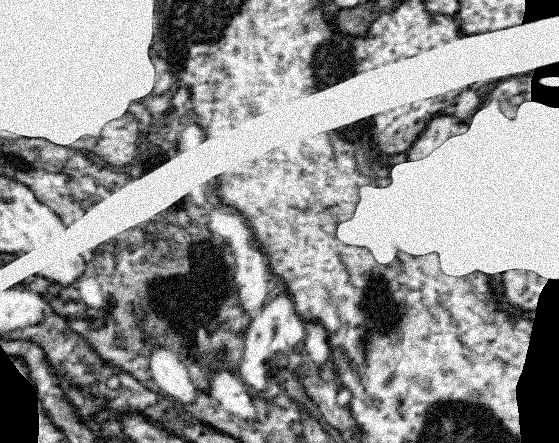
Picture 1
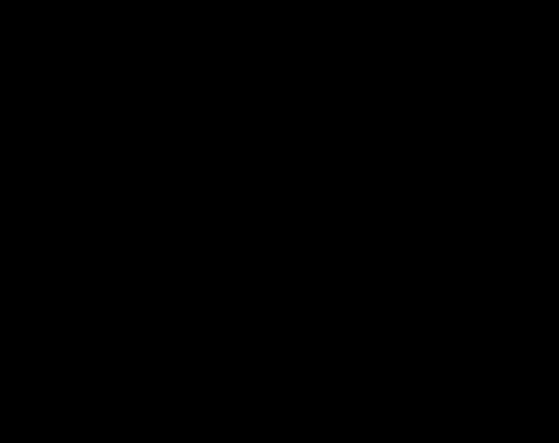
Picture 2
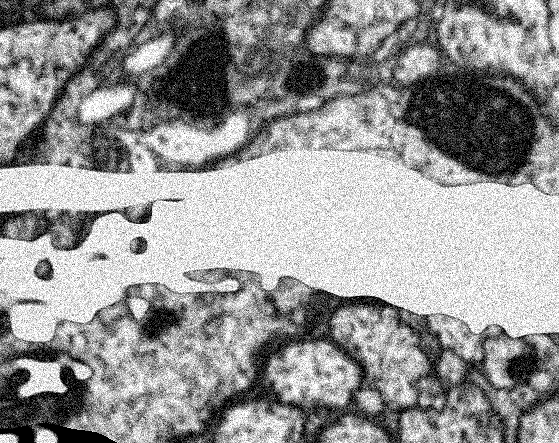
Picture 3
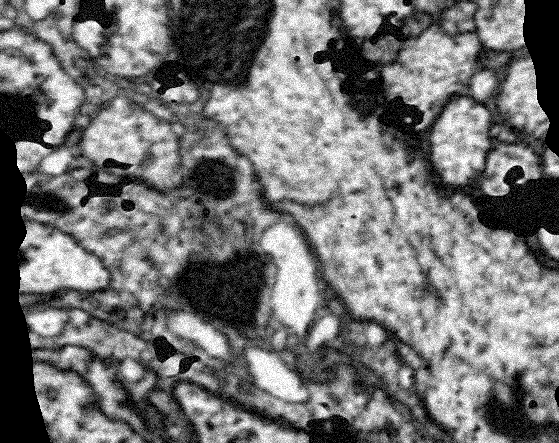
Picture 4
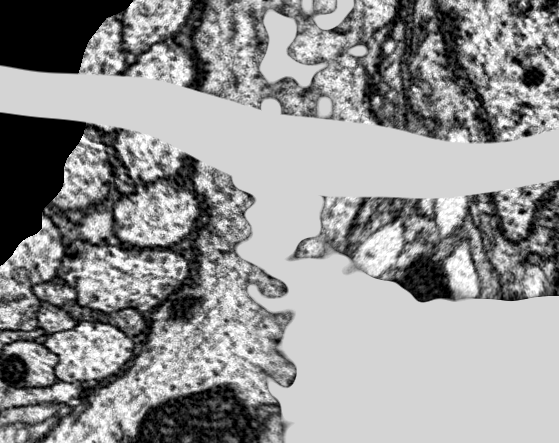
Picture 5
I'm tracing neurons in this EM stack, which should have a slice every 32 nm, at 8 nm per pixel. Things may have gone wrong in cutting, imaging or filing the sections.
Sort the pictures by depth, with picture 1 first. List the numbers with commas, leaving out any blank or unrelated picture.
1, 3, 4, 5

